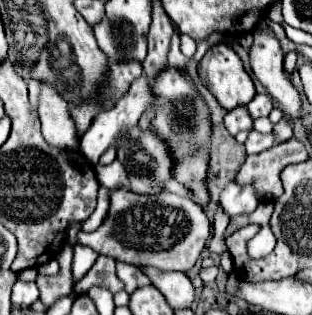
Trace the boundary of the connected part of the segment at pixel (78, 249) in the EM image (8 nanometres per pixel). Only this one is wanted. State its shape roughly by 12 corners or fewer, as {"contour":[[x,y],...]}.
{"contour":[[73,244],[73,278],[87,274],[99,254]]}

